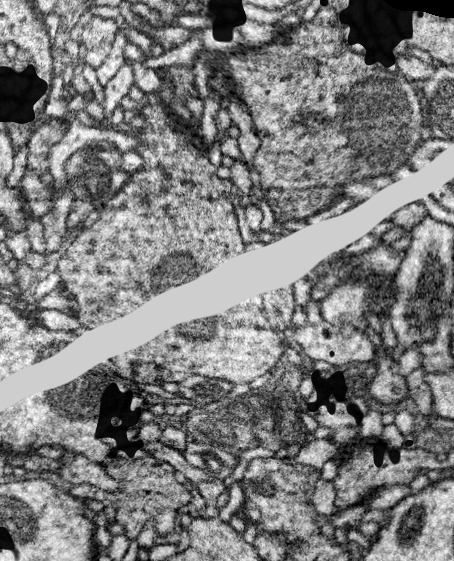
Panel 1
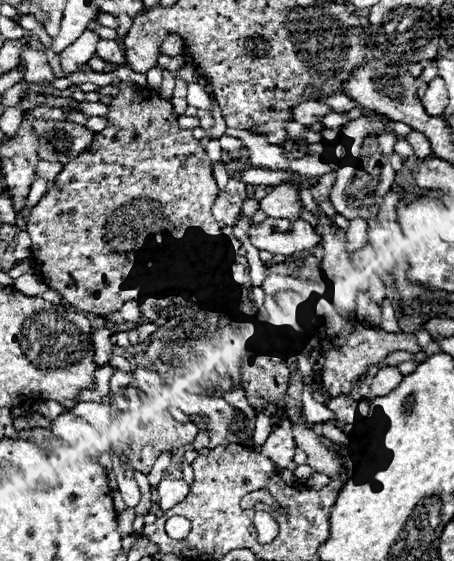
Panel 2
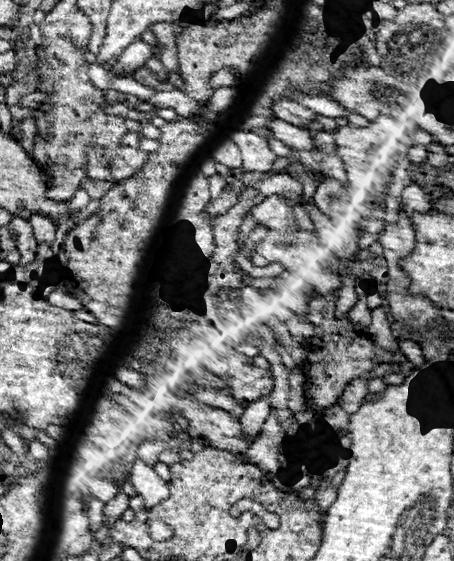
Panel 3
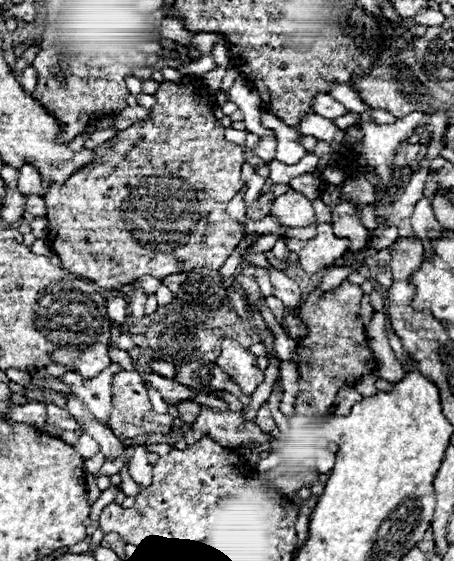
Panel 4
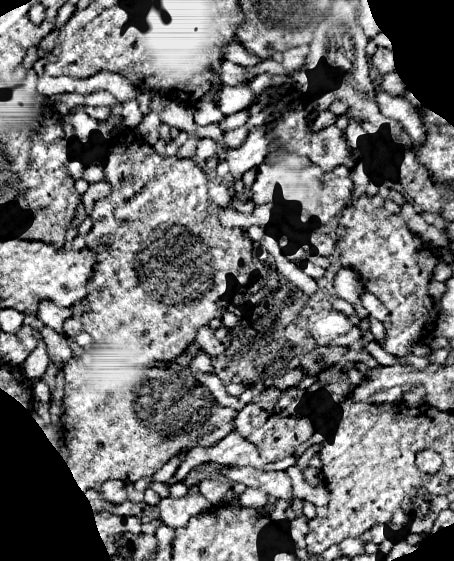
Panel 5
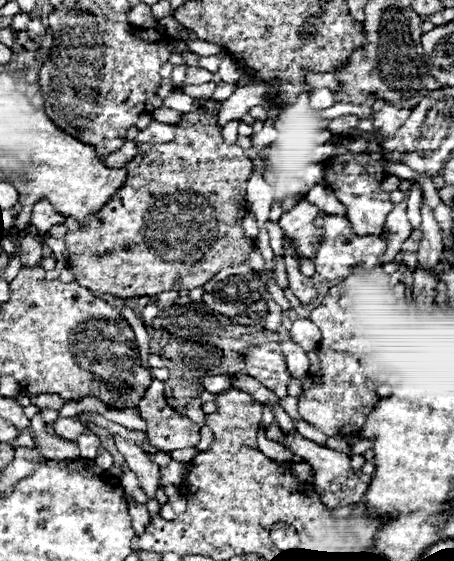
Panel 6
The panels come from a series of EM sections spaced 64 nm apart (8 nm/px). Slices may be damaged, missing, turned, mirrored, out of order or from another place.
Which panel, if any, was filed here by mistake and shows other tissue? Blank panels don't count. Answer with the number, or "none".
none

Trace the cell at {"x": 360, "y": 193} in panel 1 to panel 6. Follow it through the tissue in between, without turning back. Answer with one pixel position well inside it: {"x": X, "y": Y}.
{"x": 323, "y": 99}

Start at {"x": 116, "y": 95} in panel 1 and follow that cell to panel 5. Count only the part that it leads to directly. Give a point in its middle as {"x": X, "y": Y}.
{"x": 30, "y": 83}

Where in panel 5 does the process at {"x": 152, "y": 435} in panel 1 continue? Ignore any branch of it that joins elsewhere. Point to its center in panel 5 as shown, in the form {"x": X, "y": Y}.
{"x": 233, "y": 450}

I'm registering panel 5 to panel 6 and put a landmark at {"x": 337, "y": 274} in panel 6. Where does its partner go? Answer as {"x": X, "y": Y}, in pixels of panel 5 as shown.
{"x": 332, "y": 214}

